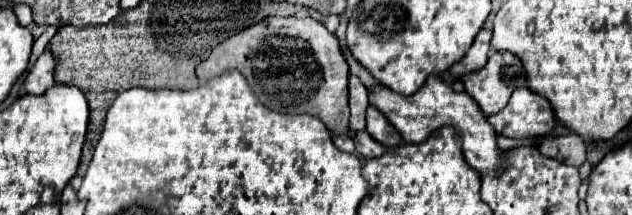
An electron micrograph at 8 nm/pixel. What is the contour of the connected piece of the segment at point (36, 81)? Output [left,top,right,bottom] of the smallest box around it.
[25,50,55,94]

